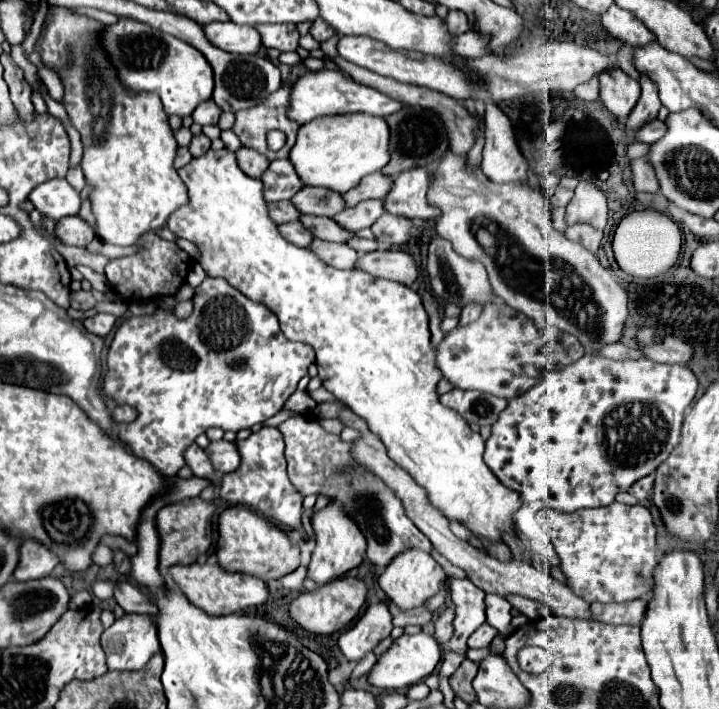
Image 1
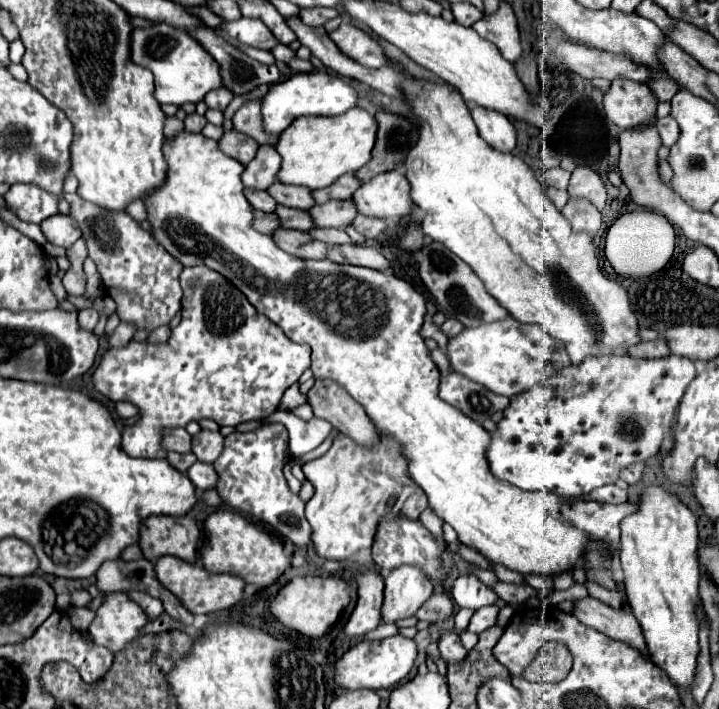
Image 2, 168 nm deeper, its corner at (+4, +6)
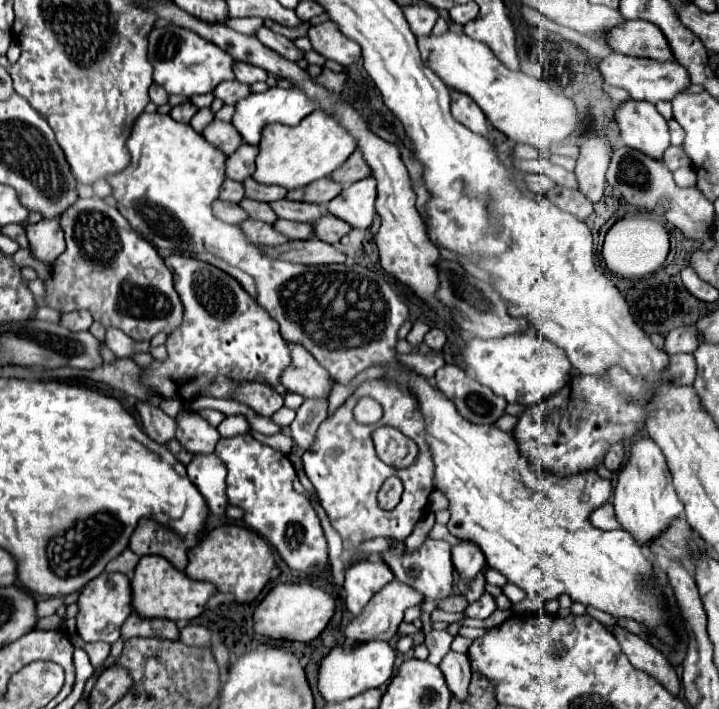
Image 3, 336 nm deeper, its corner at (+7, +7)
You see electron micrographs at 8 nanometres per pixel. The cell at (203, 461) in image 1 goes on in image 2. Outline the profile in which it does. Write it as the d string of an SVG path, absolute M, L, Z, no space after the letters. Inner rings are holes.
M169 429L169 433L165 433L165 449L177 453L189 453L191 435L185 429Z

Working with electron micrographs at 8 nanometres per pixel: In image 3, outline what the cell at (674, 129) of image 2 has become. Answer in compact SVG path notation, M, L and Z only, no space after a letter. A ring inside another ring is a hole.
M670 120L668 128L670 128L670 136L672 136L672 146L682 146L682 142L684 142L682 126L676 120Z

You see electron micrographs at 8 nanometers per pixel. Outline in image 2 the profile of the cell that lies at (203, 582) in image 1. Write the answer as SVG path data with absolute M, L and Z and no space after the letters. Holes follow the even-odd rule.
M165 555L165 557L157 559L155 573L157 573L157 579L161 581L161 585L165 585L171 593L175 593L179 597L179 601L183 601L183 605L195 615L221 611L243 599L245 581L241 577L237 577L237 575L233 577L229 573L209 573L199 563L185 563L173 555Z

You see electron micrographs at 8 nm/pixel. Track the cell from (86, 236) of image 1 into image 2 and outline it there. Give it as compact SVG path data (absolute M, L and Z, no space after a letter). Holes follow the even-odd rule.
M53 215L45 219L41 223L41 231L45 233L49 243L65 247L65 249L69 249L81 237L81 229L77 221L69 215Z

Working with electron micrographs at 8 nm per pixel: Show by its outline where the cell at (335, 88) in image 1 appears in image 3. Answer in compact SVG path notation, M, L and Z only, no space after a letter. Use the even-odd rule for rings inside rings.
M270 88L268 92L264 94L250 94L248 98L244 100L238 100L238 104L234 106L234 116L232 116L232 124L234 128L240 132L242 140L246 144L252 144L256 146L258 140L260 140L260 132L264 126L268 124L274 124L274 122L280 122L280 124L288 124L288 126L296 126L304 116L308 116L310 112L318 110L318 106L304 96L304 92L298 92L296 88L288 88L288 90L282 90L282 88Z

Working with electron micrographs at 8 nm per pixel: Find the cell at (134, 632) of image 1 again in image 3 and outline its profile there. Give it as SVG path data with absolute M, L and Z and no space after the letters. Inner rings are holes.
M102 572L86 588L82 588L78 596L78 614L76 614L76 630L84 642L108 642L114 644L120 638L120 626L132 614L132 592L130 580L124 574L108 574Z

